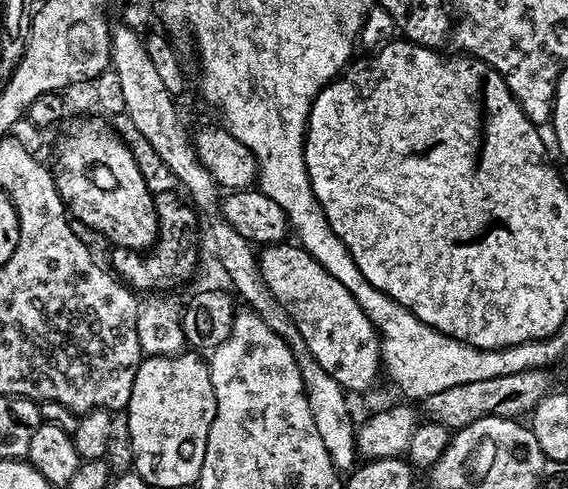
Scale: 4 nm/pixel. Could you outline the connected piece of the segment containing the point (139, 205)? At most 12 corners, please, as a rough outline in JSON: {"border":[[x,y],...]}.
{"border":[[107,120],[56,145],[58,195],[113,246],[151,250],[154,194]]}

